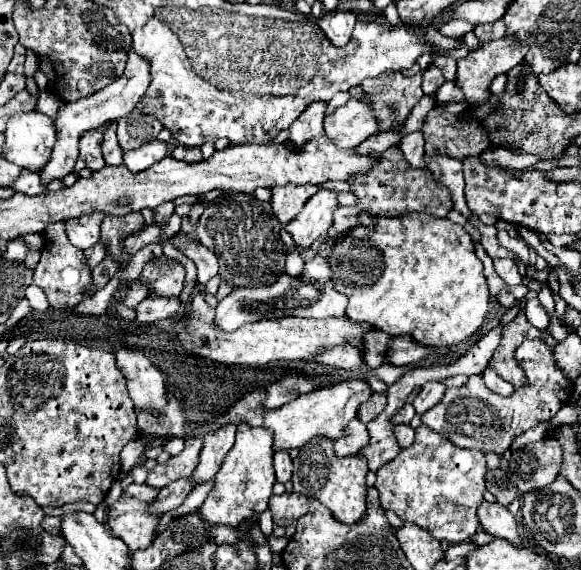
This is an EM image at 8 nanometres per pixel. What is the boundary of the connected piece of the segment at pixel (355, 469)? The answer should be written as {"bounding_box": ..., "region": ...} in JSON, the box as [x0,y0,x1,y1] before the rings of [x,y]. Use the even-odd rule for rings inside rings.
{"bounding_box":[293,437,367,525],"region":[[[315,437],[305,447],[299,449],[299,455],[293,459],[293,491],[321,501],[337,521],[343,521],[345,525],[353,525],[361,521],[365,513],[365,475],[367,475],[367,461],[361,455],[353,457],[335,457],[333,441],[327,437]]]}

